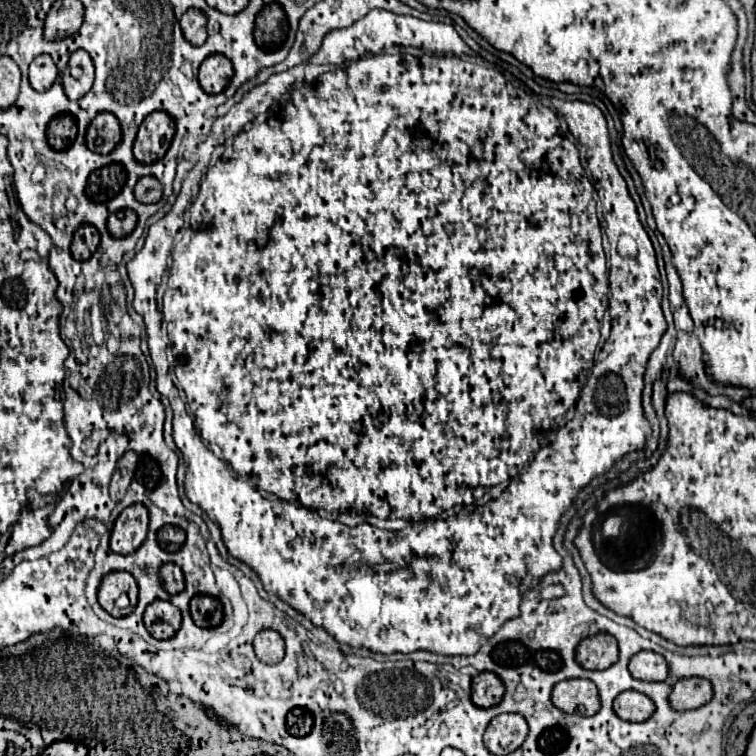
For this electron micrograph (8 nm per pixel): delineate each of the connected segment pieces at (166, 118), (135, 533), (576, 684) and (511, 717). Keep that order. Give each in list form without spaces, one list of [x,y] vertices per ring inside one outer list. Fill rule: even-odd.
[[[152,111],[140,125],[134,141],[134,157],[140,163],[154,163],[164,157],[174,137],[174,121],[166,111]]]
[[[134,503],[126,507],[110,533],[110,549],[120,555],[134,553],[148,533],[148,511],[142,503]]]
[[[566,679],[552,691],[552,701],[564,713],[578,713],[592,717],[600,709],[598,687],[590,679]]]
[[[502,713],[494,717],[484,733],[484,745],[494,755],[516,751],[528,735],[528,723],[520,713]]]

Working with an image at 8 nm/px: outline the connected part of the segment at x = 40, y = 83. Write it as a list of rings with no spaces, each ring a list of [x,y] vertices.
[[[38,55],[32,63],[30,63],[30,85],[36,91],[46,91],[52,87],[52,83],[58,77],[58,69],[52,61],[50,55]]]

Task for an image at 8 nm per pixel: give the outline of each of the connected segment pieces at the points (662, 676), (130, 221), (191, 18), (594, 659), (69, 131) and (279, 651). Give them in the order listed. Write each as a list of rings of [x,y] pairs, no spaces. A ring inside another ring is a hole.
[[[640,651],[630,661],[630,673],[642,681],[666,681],[666,659],[654,651]]]
[[[126,209],[124,211],[124,217],[120,219],[118,215],[110,215],[108,217],[108,231],[112,237],[126,237],[134,231],[136,227],[136,213],[132,209]]]
[[[188,9],[180,17],[180,27],[184,31],[184,37],[192,45],[202,45],[208,37],[208,33],[206,33],[206,15],[200,9]]]
[[[610,633],[588,637],[578,645],[576,661],[584,669],[608,669],[618,661],[618,643]]]
[[[60,115],[54,117],[46,127],[46,139],[52,149],[64,149],[70,147],[70,143],[76,137],[76,123],[72,115]]]
[[[264,629],[254,637],[254,651],[262,663],[278,663],[284,657],[284,639],[274,629]]]

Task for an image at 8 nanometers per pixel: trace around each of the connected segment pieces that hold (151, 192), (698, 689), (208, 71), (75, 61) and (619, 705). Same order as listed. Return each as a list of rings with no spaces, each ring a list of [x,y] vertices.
[[[152,175],[140,177],[136,187],[134,187],[134,197],[140,203],[156,203],[156,201],[160,201],[160,197],[162,197],[160,181],[156,177],[152,177]]]
[[[688,677],[688,679],[680,679],[670,693],[670,705],[676,711],[684,711],[684,709],[698,709],[704,703],[708,703],[714,697],[712,691],[712,683],[708,679],[702,677]]]
[[[210,55],[202,61],[198,81],[206,93],[222,93],[234,75],[232,63],[224,55]]]
[[[76,49],[62,73],[62,85],[68,99],[80,99],[92,89],[94,83],[94,63],[84,49]]]
[[[624,691],[614,701],[614,711],[624,721],[646,721],[652,717],[656,705],[640,691]]]

